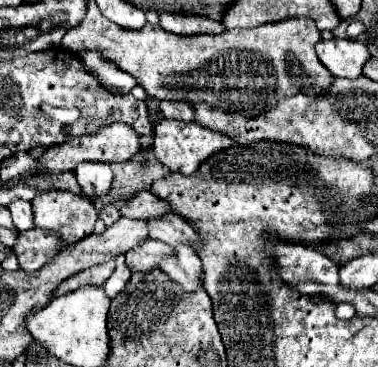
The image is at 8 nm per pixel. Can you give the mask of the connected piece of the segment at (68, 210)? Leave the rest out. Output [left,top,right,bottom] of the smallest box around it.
[32,190,98,244]

